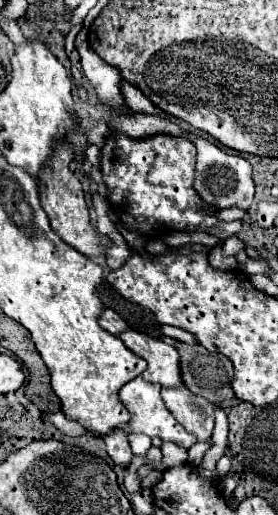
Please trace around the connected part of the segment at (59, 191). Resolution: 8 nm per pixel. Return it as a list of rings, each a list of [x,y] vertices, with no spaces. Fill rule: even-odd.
[[[64,145],[64,149],[60,149],[60,153],[56,157],[52,157],[52,171],[48,169],[48,173],[40,173],[38,177],[38,191],[40,191],[40,203],[42,209],[48,213],[50,217],[50,225],[54,229],[54,233],[66,241],[70,247],[74,247],[76,251],[80,251],[86,257],[96,257],[96,255],[106,255],[106,251],[112,247],[112,239],[98,233],[92,225],[90,219],[90,211],[84,199],[84,191],[82,191],[82,183],[78,181],[78,177],[68,169],[70,161],[74,159],[74,151],[70,145]]]

